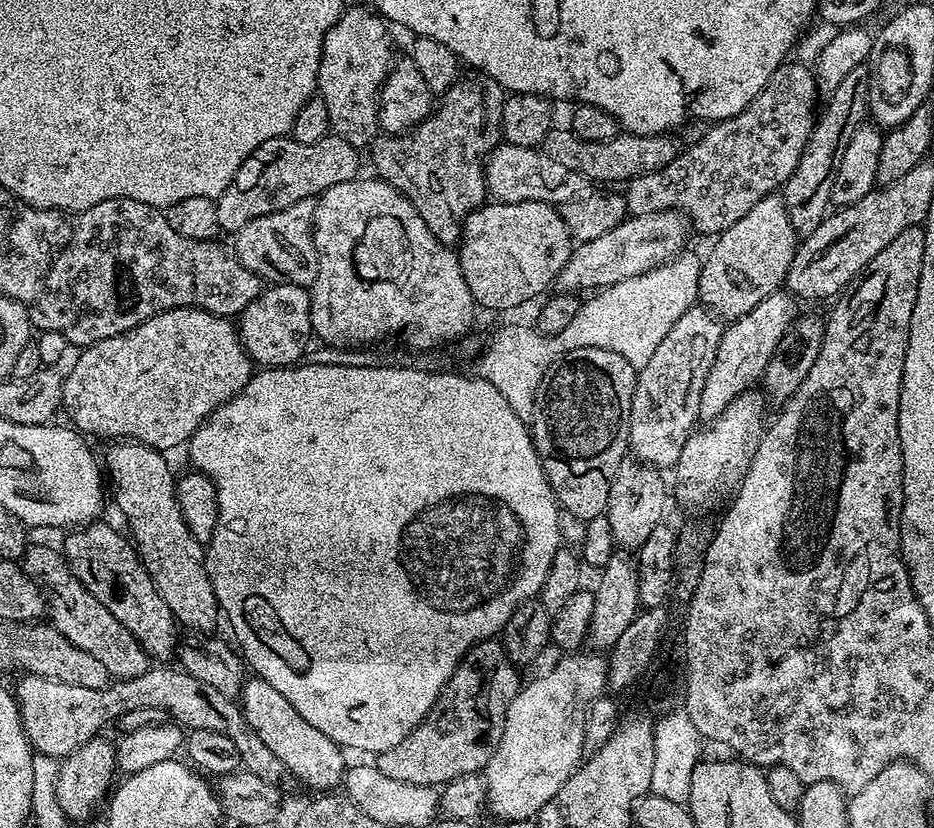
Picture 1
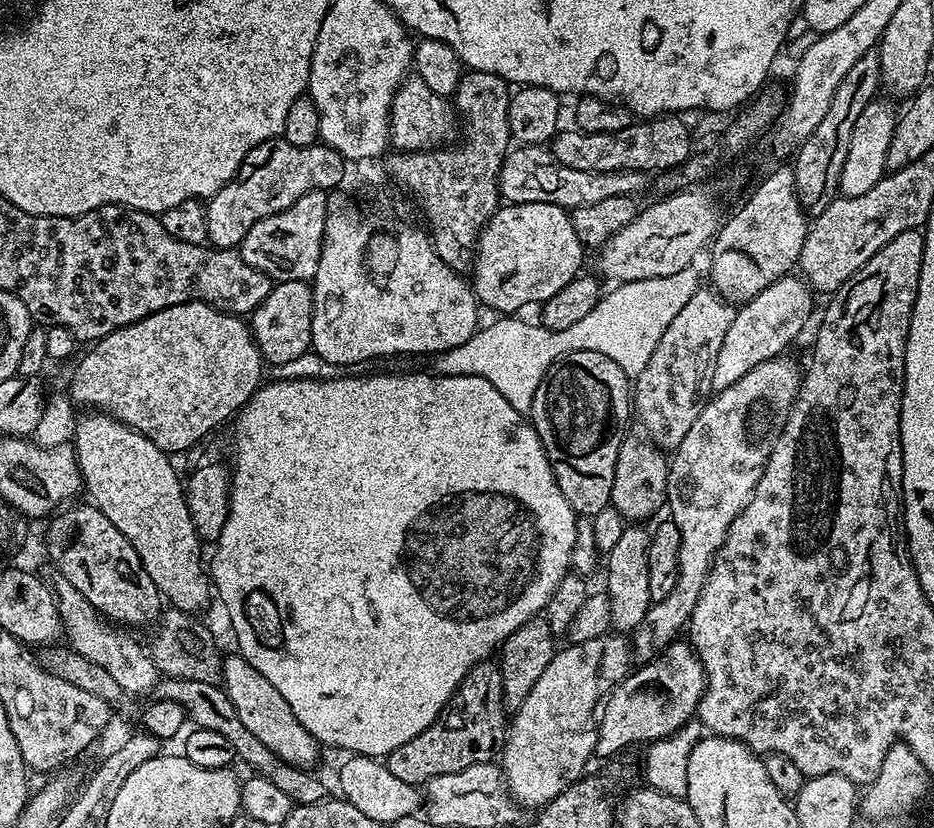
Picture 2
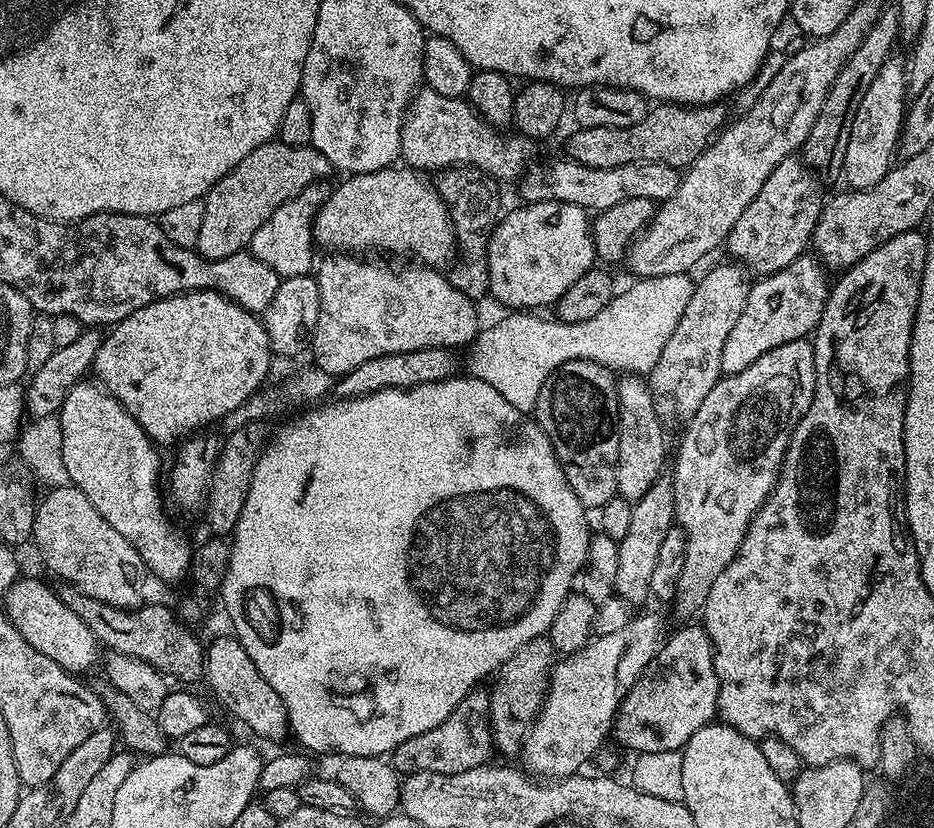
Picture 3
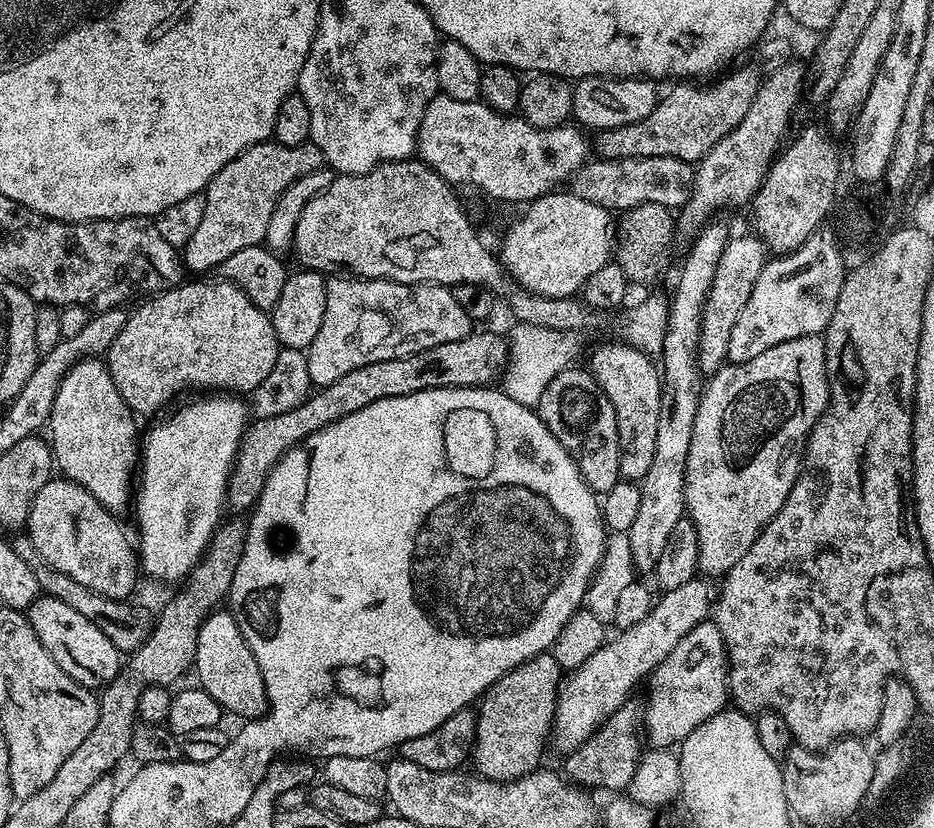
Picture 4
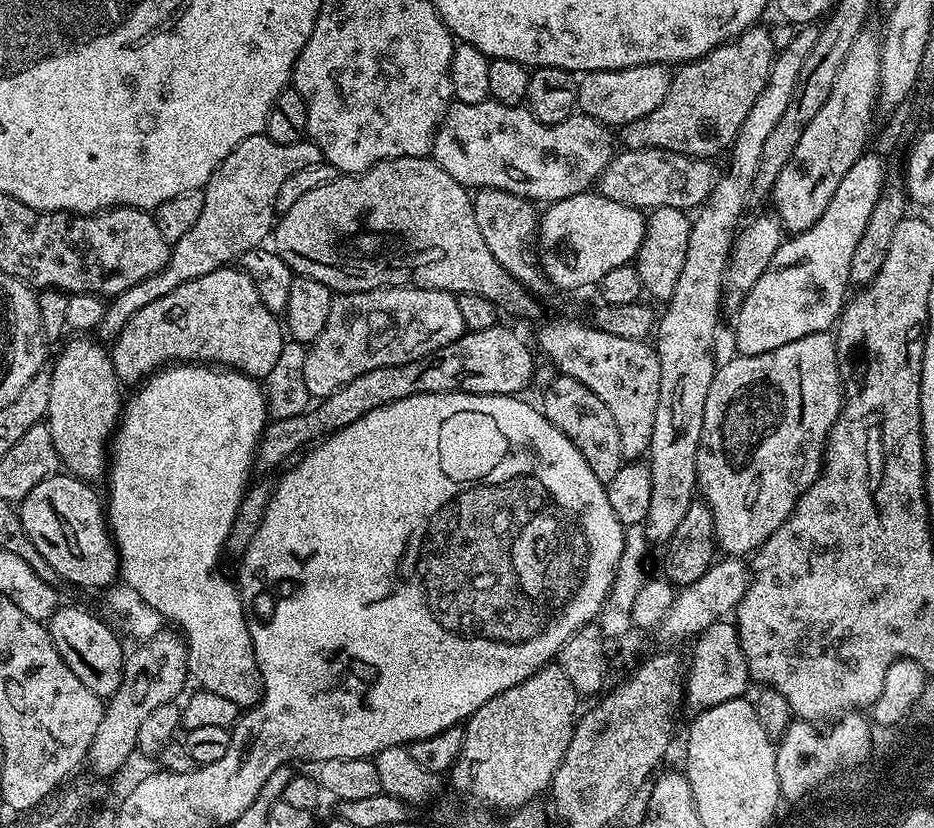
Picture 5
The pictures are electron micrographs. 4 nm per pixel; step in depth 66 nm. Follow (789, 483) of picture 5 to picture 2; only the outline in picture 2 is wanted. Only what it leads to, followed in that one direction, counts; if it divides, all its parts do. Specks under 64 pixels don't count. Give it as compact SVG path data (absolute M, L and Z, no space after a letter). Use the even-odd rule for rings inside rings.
M788 354L775 356L772 360L762 362L750 370L750 374L742 374L734 386L719 389L704 404L701 412L694 420L693 426L686 433L686 438L670 456L668 466L668 491L666 493L666 512L676 523L682 534L682 546L678 554L678 582L674 582L674 590L670 595L657 600L648 608L646 618L630 633L632 659L637 665L649 664L655 660L669 644L677 639L679 632L685 631L694 606L698 602L698 594L702 594L702 586L706 582L708 572L712 569L712 561L716 551L724 544L726 534L738 518L738 514L748 504L764 473L766 462L772 453L774 442L786 426L789 414L796 405L800 394L802 368L788 357Z

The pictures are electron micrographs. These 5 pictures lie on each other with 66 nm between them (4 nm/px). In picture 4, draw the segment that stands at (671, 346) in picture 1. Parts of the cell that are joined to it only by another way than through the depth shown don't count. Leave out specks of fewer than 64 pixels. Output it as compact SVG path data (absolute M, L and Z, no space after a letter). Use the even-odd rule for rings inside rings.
M755 234L733 235L729 239L726 250L722 250L722 258L718 258L718 270L714 270L714 282L710 286L710 294L702 310L698 353L701 373L716 372L725 363L730 334L734 331L734 322L738 322L738 314L742 314L742 306L746 306L750 298L750 290L754 290L754 282L758 282L758 274L762 274L765 263L766 245Z

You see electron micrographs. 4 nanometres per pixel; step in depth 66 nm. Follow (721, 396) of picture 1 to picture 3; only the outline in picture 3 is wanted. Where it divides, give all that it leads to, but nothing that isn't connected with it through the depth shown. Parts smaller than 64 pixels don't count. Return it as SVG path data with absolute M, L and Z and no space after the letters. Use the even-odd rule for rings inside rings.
M805 254L790 262L790 266L782 270L769 276L759 277L749 287L746 306L738 322L734 322L734 330L730 330L730 338L726 338L722 346L724 376L746 370L750 362L758 362L762 354L786 342L803 340L815 333L830 291L830 280L828 284L824 272L826 273L825 265L815 255Z

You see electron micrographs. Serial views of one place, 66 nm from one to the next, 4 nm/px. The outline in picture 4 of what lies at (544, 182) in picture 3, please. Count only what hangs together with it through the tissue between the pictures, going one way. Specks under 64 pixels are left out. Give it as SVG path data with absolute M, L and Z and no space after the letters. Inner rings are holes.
M638 157L621 160L593 159L583 164L572 176L570 190L594 206L607 208L613 214L623 214L643 203L658 203L671 210L683 209L692 196L696 174L691 163L672 157Z

